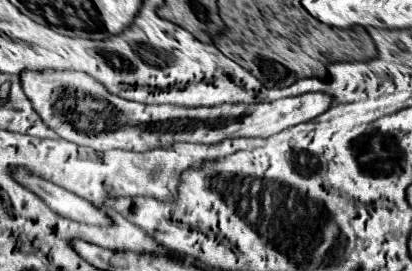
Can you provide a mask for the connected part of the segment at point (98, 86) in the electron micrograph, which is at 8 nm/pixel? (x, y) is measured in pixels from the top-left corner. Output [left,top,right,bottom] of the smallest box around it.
[21,70,333,150]

